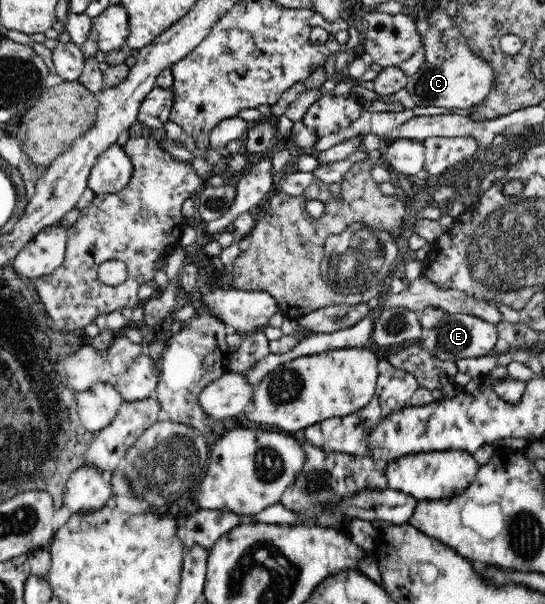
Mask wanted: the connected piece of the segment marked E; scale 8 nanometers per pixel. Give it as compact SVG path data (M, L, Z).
M445 314L444 318L430 328L420 341L432 356L439 360L457 361L465 358L483 358L494 351L497 343L497 327L477 316L467 314Z

